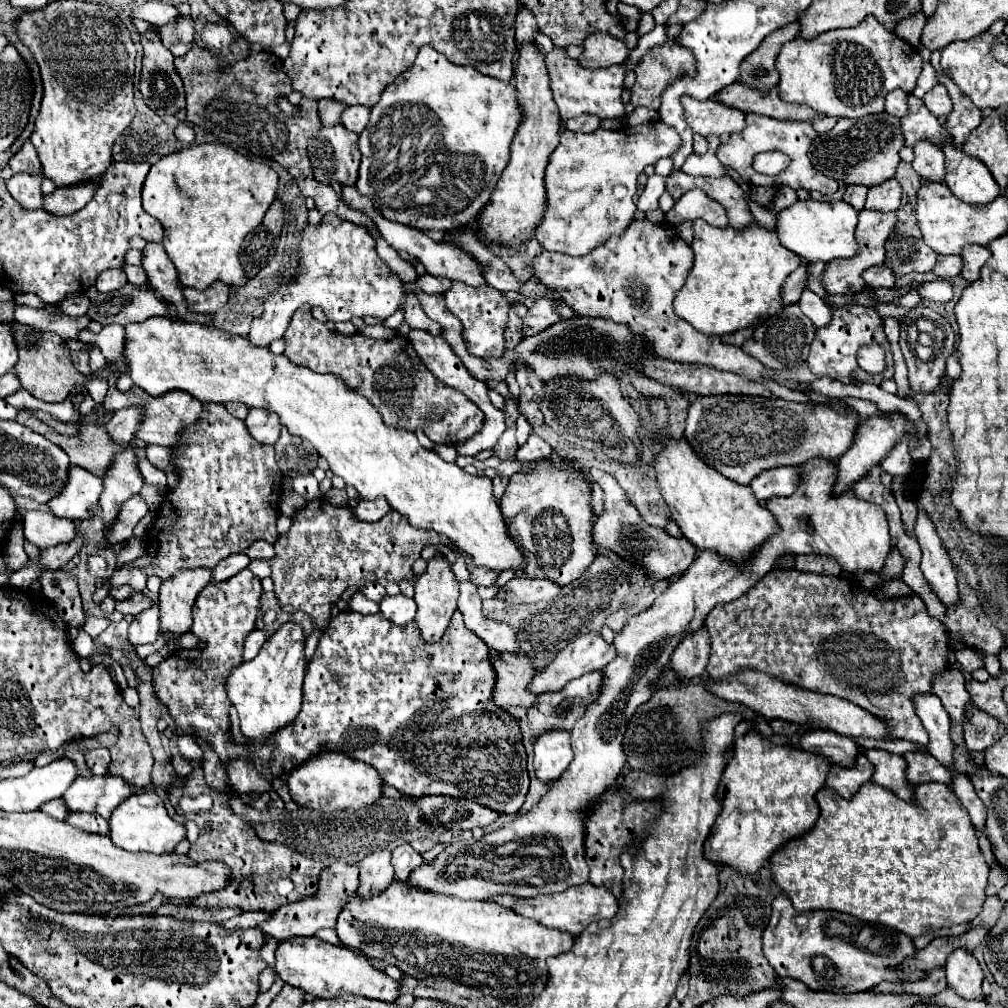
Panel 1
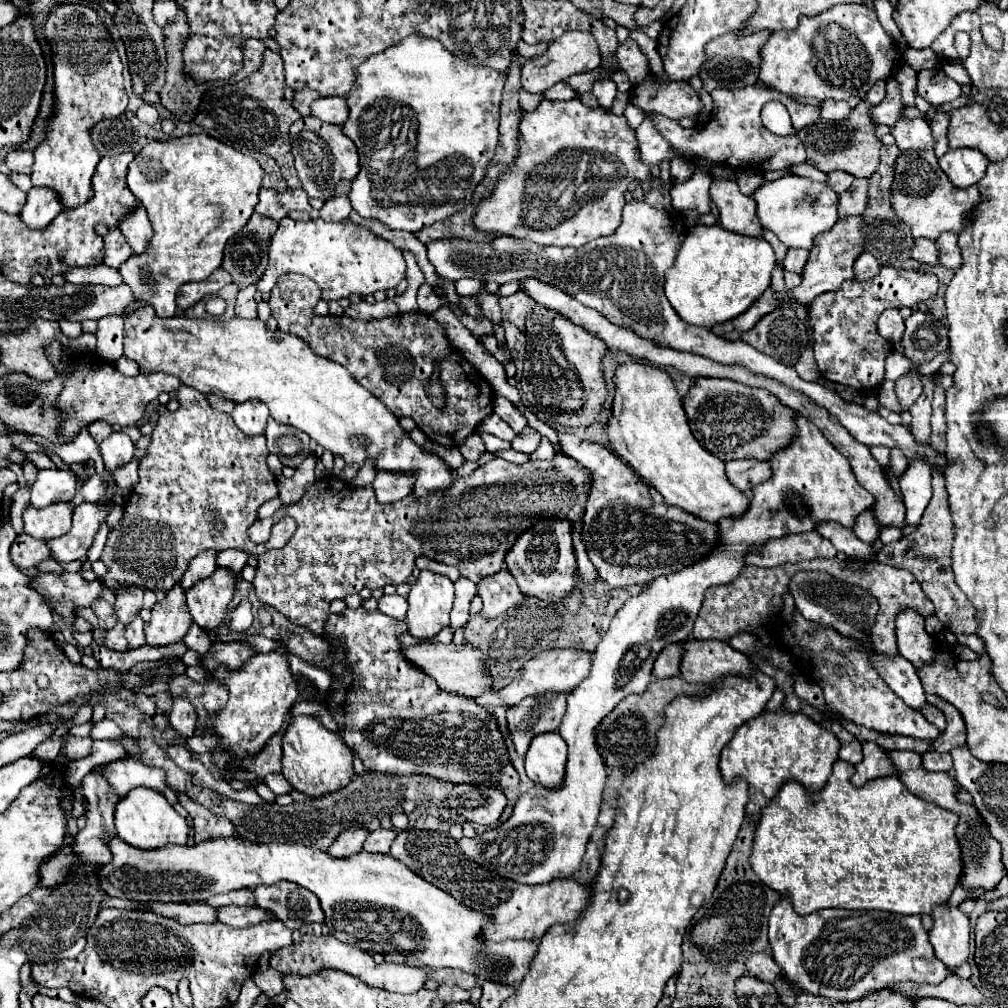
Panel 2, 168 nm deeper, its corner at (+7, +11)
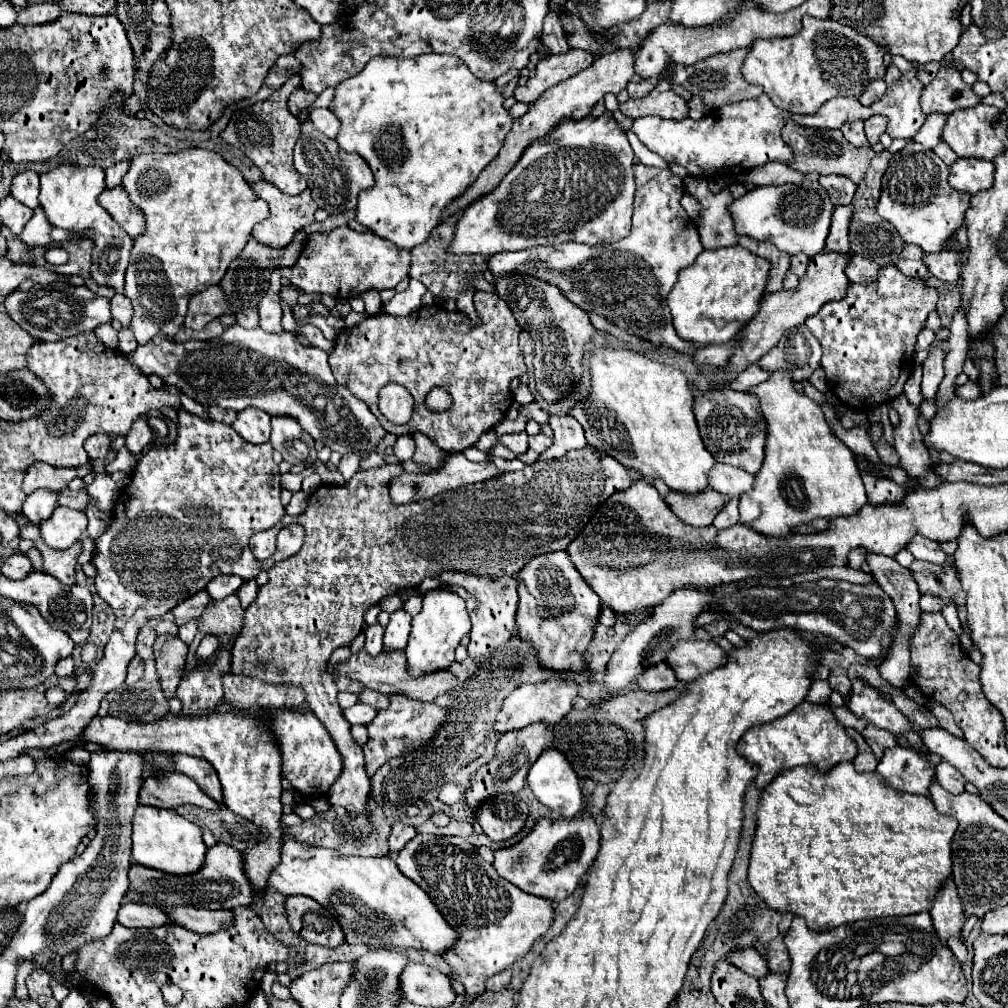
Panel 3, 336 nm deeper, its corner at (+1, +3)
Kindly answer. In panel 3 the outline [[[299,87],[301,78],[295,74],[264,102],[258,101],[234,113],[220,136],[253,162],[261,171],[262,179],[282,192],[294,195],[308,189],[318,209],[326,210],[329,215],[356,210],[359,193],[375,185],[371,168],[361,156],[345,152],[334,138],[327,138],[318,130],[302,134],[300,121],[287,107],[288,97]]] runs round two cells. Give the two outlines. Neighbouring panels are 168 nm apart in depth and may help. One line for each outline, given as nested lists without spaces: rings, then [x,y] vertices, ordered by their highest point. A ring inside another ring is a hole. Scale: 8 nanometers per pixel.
[[[300,75],[290,77],[281,88],[273,91],[267,100],[258,101],[249,108],[234,113],[229,124],[220,133],[224,142],[245,154],[262,174],[262,179],[274,184],[286,194],[301,194],[307,189],[306,178],[294,168],[294,146],[301,132],[300,121],[289,112],[287,99],[293,90],[301,87]]]
[[[318,130],[300,134],[294,146],[294,168],[306,178],[307,189],[318,209],[326,210],[329,215],[356,210],[359,193],[375,185],[371,168],[361,156],[345,152],[334,138],[327,138]]]

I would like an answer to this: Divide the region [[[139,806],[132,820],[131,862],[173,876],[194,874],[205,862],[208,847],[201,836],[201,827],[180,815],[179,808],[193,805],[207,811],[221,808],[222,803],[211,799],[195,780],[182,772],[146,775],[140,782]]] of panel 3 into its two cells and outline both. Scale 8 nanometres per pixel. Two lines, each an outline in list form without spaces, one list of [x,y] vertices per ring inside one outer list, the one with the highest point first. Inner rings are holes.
[[[182,772],[146,775],[140,782],[139,803],[165,810],[179,810],[184,805],[193,805],[215,811],[223,806],[211,799],[195,780],[189,779]]]
[[[139,804],[132,820],[131,862],[173,876],[194,874],[204,864],[208,851],[201,829],[177,810]]]

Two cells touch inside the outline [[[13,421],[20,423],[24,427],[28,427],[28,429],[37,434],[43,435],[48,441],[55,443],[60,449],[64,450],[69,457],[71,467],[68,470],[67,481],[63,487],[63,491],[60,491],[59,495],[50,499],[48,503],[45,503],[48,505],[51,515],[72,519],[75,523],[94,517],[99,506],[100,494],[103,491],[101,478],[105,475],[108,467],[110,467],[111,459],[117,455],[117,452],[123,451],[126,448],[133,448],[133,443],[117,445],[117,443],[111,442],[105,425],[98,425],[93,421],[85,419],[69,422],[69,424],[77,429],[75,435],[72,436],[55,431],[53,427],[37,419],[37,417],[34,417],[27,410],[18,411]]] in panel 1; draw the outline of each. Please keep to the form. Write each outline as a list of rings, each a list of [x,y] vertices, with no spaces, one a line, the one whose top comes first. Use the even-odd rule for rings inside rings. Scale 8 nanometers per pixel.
[[[27,410],[18,411],[13,421],[20,423],[24,427],[28,427],[28,429],[46,437],[51,443],[58,445],[68,455],[71,466],[83,467],[83,469],[87,469],[87,471],[90,471],[90,473],[100,478],[105,475],[106,470],[110,467],[111,459],[117,455],[117,452],[123,451],[126,448],[133,448],[134,446],[132,442],[123,445],[117,445],[117,443],[111,442],[110,437],[107,435],[105,425],[98,425],[90,420],[80,419],[78,421],[70,421],[69,424],[77,429],[75,435],[72,436],[55,431],[53,427],[37,419],[37,417],[34,417]]]
[[[71,466],[63,491],[45,504],[48,505],[51,515],[72,519],[77,523],[94,517],[102,491],[100,477],[83,467]]]

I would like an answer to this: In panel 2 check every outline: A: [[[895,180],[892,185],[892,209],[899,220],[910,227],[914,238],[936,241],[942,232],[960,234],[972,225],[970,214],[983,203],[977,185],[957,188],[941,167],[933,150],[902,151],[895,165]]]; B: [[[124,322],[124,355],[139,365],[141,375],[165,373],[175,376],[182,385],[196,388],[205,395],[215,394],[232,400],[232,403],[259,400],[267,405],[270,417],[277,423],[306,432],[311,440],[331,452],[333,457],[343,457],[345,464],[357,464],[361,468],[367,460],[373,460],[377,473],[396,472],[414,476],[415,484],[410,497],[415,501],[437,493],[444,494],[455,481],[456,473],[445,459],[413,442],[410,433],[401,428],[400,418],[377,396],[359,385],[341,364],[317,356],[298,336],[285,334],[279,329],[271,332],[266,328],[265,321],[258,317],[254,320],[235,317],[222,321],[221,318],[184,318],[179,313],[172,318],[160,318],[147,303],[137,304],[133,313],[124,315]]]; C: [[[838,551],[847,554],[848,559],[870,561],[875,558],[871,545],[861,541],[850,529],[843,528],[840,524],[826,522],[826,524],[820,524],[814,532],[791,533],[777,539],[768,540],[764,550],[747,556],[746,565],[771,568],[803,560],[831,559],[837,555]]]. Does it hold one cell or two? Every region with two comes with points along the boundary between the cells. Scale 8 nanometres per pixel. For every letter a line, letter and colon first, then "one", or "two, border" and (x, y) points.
A: one
B: one
C: two, border (817, 529), (827, 538), (838, 550)

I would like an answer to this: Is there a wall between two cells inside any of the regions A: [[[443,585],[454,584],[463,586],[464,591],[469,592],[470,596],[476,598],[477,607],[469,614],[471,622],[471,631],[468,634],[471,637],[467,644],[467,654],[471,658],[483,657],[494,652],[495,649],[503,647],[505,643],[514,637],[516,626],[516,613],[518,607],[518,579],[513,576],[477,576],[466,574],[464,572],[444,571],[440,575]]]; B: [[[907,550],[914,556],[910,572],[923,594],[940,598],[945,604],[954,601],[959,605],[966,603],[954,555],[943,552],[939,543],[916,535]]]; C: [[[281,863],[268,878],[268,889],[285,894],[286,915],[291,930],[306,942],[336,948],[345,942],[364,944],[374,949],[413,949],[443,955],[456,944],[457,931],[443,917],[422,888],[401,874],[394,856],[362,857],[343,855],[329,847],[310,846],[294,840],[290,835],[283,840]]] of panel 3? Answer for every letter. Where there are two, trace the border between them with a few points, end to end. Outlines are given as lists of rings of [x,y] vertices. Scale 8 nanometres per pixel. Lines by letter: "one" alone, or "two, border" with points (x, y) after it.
A: one
B: two, border (915, 559), (930, 561), (937, 565), (945, 565), (955, 569)
C: two, border (288, 897), (293, 894), (302, 894), (315, 899), (340, 925), (346, 941)

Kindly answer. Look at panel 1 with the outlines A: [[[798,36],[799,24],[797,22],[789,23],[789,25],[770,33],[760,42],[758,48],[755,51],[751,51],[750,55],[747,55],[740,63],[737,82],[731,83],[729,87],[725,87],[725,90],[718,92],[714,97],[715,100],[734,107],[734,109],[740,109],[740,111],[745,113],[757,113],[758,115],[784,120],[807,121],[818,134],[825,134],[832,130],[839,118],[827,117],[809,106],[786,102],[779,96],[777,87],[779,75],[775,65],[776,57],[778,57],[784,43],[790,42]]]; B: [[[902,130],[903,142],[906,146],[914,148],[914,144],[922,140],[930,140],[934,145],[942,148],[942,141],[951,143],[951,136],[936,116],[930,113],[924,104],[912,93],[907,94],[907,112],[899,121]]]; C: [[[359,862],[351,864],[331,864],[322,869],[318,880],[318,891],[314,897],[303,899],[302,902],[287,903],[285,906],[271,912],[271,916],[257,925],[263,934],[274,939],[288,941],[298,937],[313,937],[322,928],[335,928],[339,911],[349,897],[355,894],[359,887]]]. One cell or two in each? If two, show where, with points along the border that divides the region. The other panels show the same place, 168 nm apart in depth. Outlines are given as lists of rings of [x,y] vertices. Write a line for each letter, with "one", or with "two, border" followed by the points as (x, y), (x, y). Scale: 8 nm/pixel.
A: two, border (737, 82), (751, 89), (759, 90), (776, 86)
B: one
C: one

